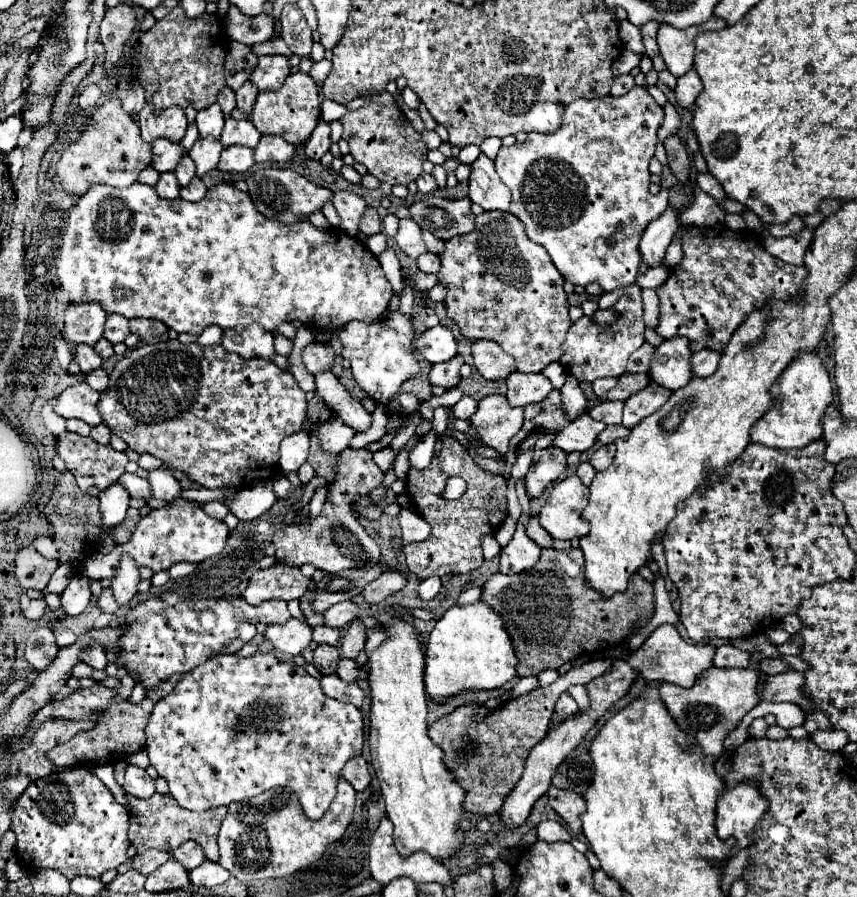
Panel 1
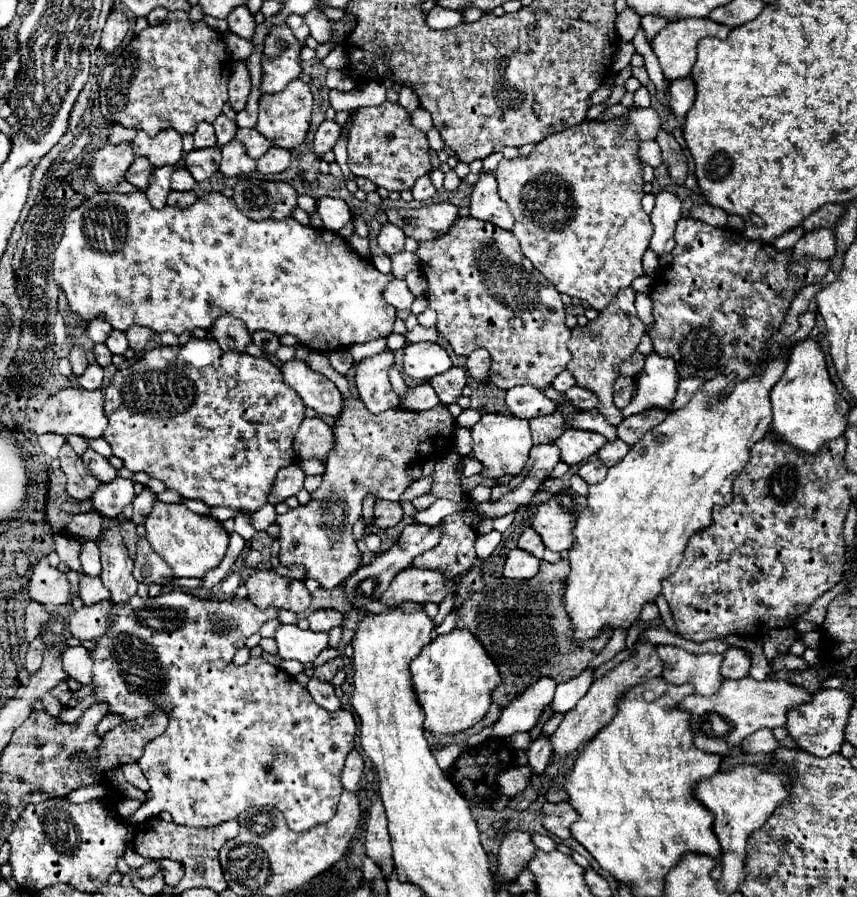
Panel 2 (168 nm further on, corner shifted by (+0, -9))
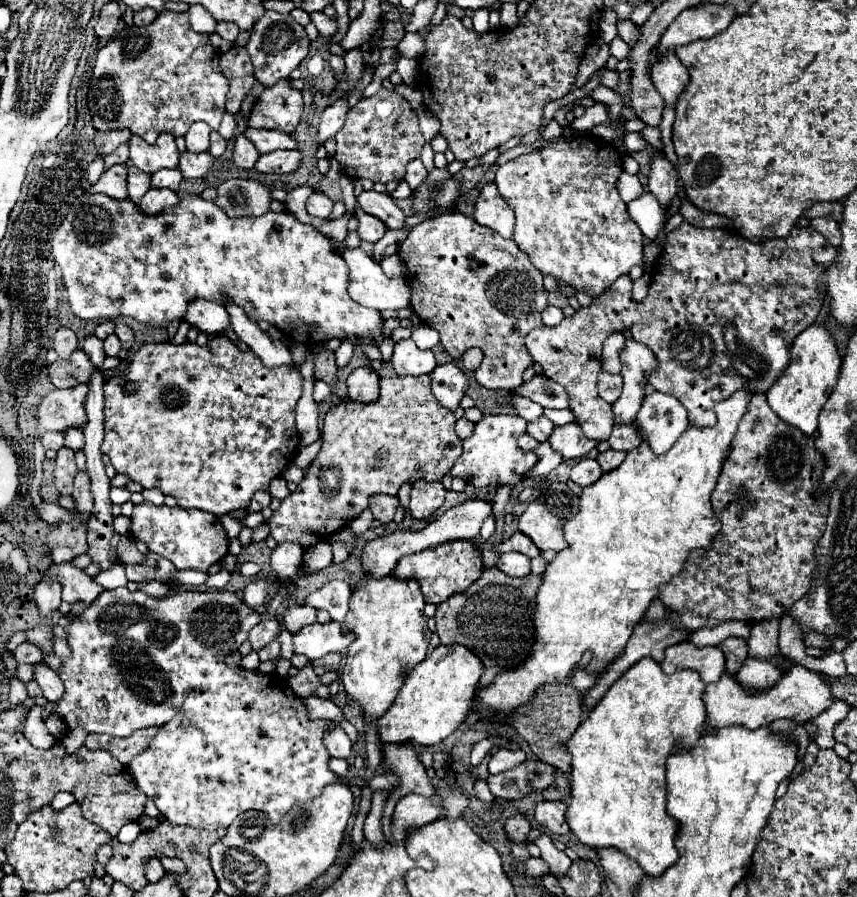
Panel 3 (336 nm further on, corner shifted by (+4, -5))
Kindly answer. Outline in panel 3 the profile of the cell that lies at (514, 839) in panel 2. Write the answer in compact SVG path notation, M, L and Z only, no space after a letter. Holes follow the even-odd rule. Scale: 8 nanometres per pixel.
M515 814L505 822L505 832L509 842L517 842L517 844L525 842L529 830L531 830L531 824L525 820L523 814Z

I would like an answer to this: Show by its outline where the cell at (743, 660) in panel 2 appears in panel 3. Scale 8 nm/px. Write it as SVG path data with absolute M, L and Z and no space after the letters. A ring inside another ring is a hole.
M727 638L719 644L719 648L725 654L725 670L729 674L737 674L739 668L743 666L743 662L747 660L749 652L747 652L747 642L739 640L739 638Z

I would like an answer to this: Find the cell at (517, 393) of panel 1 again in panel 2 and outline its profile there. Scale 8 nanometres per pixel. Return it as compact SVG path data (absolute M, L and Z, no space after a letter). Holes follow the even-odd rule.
M515 386L507 390L505 396L507 408L513 416L517 418L535 418L535 416L547 416L549 412L555 412L557 406L553 400L543 396L537 388L533 386Z

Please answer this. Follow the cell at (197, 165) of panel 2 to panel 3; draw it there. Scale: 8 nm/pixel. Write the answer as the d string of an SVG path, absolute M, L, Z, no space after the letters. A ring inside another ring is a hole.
M185 150L179 160L179 170L183 178L203 178L213 166L215 158L209 152L189 152Z

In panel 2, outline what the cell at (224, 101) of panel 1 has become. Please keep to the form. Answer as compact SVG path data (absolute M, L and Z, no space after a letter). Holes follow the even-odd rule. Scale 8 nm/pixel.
M223 114L213 122L213 128L215 128L215 136L217 136L217 146L219 148L223 144L229 144L235 138L235 132L237 132L237 126L229 118L225 118Z

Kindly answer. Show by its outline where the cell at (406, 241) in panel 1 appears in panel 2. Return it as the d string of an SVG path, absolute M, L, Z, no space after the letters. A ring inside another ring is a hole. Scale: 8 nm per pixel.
M383 224L379 234L377 234L377 244L385 254L397 254L403 250L403 242L405 242L405 234L403 230L399 230L393 224Z

